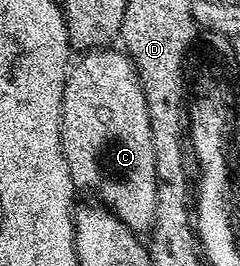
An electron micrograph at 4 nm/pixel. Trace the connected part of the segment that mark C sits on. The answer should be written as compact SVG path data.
M99 49L83 54L79 59L82 60L69 68L62 98L62 152L68 161L70 180L79 192L91 191L98 198L95 200L111 211L123 226L135 233L149 232L154 225L154 207L158 203L158 174L154 168L146 102L134 68L118 49Z

